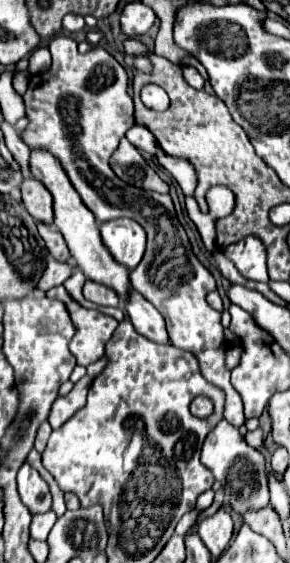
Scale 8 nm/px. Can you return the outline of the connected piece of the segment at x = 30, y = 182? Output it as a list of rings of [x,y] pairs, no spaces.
[[[27,178],[21,184],[21,194],[23,194],[23,204],[27,212],[45,224],[53,224],[53,196],[49,190],[37,180],[37,178]]]

